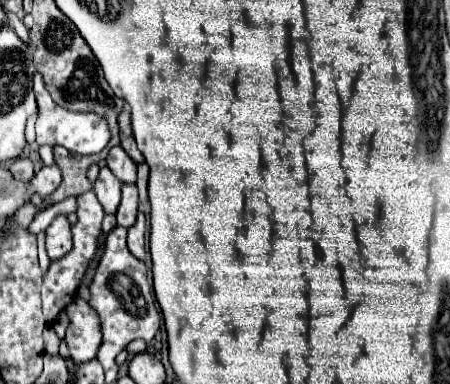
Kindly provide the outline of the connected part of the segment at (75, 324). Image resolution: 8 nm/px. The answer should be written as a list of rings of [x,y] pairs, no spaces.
[[[75,297],[71,305],[67,305],[67,313],[69,313],[69,327],[65,343],[71,359],[75,359],[75,363],[95,359],[101,343],[99,317],[81,297]]]

